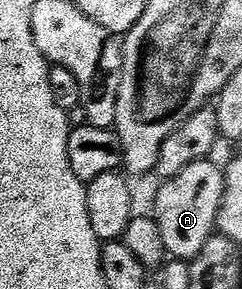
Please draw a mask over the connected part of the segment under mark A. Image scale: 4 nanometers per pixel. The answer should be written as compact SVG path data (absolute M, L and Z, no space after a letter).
M206 159L191 163L191 167L183 167L179 175L170 181L161 181L158 186L151 216L159 223L166 254L178 261L192 262L215 235L219 207L223 203L225 170L213 159Z

